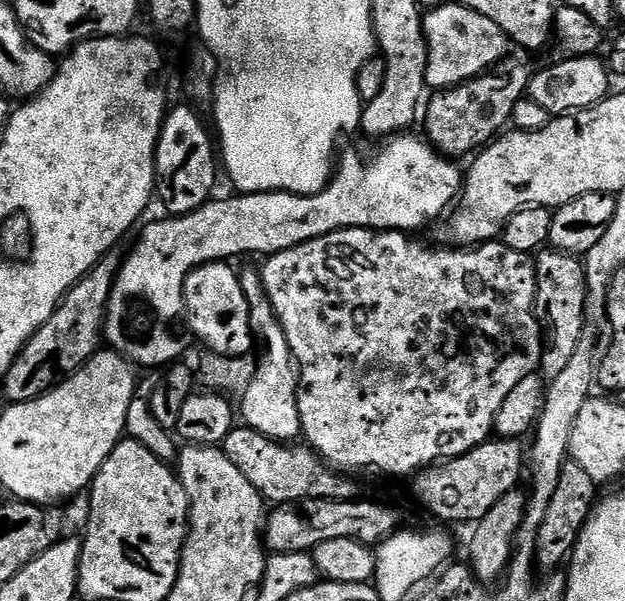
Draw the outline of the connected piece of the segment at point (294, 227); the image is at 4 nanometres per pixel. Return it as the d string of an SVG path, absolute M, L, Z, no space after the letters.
M395 135L389 138L383 144L386 146L376 150L371 157L365 157L354 149L348 150L343 157L341 154L337 158L330 181L319 193L307 197L299 197L293 193L243 193L233 195L227 201L211 199L191 213L170 215L165 218L167 221L152 222L139 235L134 250L125 254L122 266L118 268L106 304L105 344L135 366L169 366L185 358L182 356L185 355L190 341L192 342L190 326L184 316L184 283L191 271L199 265L226 263L234 259L230 257L238 257L241 253L269 255L288 251L292 247L300 247L300 243L308 243L312 239L334 233L337 229L414 231L410 229L422 229L433 221L441 222L462 192L463 170L458 170L454 166L457 164L451 158L439 155L421 136L410 136Z

